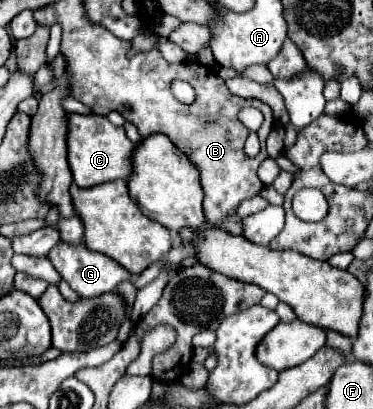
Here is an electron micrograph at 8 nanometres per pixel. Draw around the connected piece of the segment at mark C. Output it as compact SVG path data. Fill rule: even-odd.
M67 113L67 161L73 173L73 183L79 187L93 187L113 179L127 179L131 173L129 155L133 143L127 139L123 127L109 123L105 115Z

